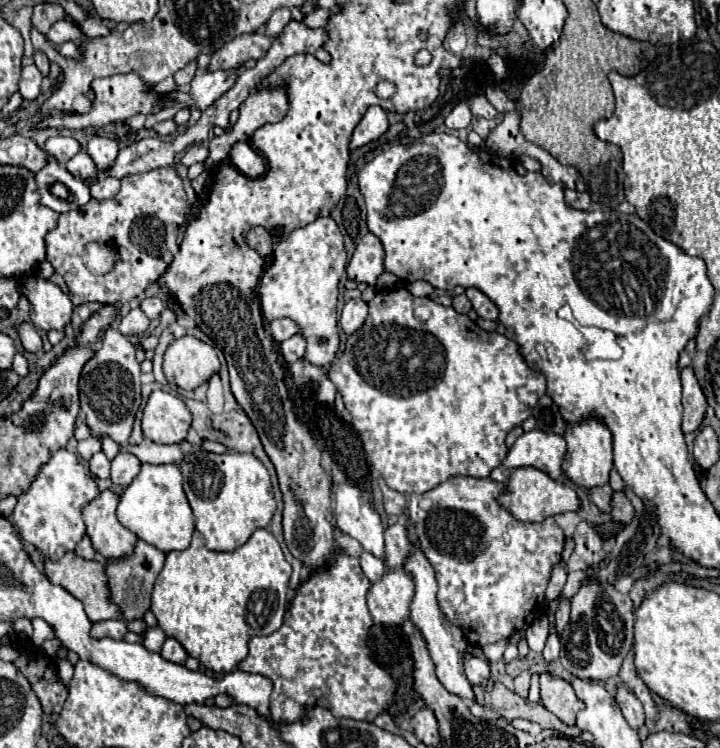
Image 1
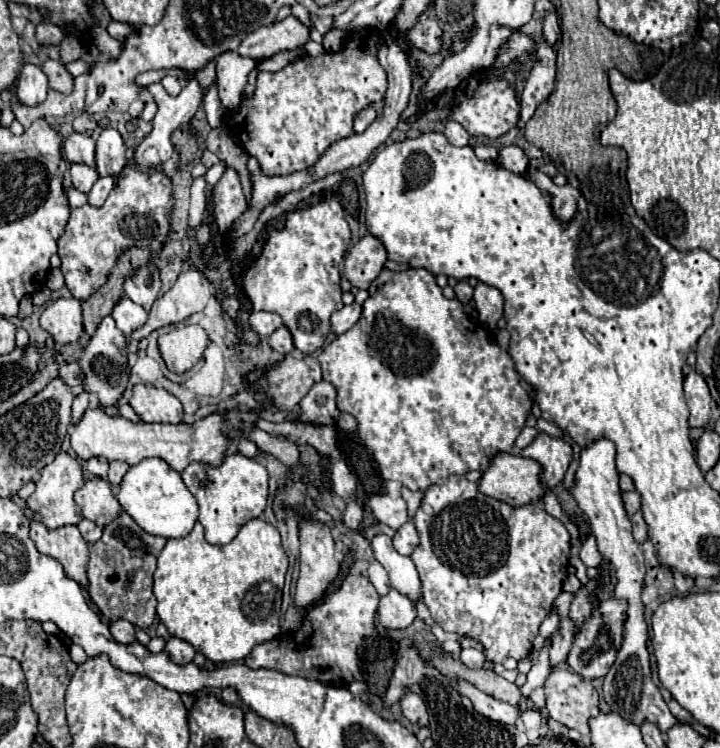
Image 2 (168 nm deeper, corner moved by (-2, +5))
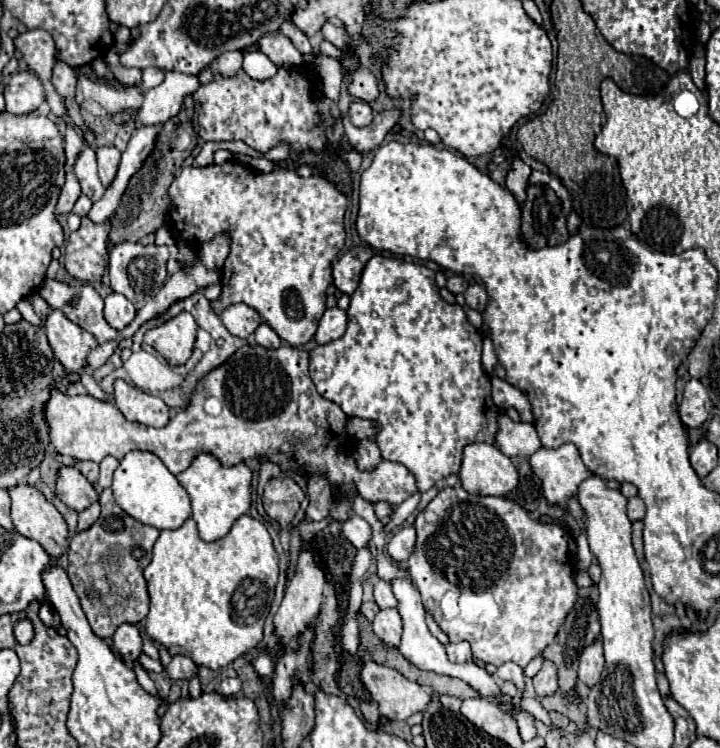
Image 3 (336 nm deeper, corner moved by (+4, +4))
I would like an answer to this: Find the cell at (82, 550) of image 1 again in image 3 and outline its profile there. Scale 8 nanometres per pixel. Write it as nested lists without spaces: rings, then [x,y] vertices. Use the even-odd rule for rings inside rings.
[[[96,502],[96,504],[92,504],[92,508],[88,508],[88,510],[78,514],[78,528],[76,528],[76,532],[88,530],[98,520],[98,516],[100,516],[100,504]]]

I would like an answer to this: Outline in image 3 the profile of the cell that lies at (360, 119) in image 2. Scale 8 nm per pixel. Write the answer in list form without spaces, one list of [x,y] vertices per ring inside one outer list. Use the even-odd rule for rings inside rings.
[[[354,102],[350,106],[350,120],[354,126],[368,126],[372,122],[372,108],[366,102]]]

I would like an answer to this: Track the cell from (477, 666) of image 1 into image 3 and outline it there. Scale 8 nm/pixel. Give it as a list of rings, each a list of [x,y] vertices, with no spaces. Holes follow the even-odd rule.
[[[468,642],[448,644],[448,646],[446,646],[446,652],[448,652],[448,658],[450,658],[450,662],[464,664],[464,662],[472,662],[472,660],[474,660],[474,656],[472,656],[472,650],[470,650],[470,644],[468,644]]]

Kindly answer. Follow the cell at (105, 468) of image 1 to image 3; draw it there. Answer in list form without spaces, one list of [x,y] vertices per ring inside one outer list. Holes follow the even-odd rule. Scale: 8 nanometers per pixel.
[[[78,462],[78,470],[94,484],[98,480],[98,464],[96,462]]]

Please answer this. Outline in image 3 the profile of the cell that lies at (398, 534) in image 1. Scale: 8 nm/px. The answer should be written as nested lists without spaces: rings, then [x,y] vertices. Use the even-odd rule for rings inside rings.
[[[402,526],[398,532],[392,534],[386,550],[392,560],[408,560],[408,556],[414,552],[416,532],[412,526]]]

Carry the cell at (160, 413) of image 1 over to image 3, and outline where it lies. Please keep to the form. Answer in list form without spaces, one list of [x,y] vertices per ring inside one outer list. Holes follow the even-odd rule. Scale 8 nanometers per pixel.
[[[124,380],[114,382],[114,400],[126,420],[154,428],[162,428],[170,420],[170,408],[164,404],[162,398],[146,394],[126,384]]]

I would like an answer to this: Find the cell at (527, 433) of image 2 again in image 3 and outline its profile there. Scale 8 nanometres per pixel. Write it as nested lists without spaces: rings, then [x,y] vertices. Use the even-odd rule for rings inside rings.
[[[506,412],[500,414],[500,432],[496,436],[496,444],[510,458],[528,458],[540,448],[536,428],[526,422],[512,422]]]

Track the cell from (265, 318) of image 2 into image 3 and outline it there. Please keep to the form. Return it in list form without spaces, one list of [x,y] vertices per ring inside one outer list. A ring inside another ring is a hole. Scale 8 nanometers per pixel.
[[[232,304],[232,306],[224,308],[220,318],[230,334],[244,338],[244,340],[250,340],[252,334],[256,332],[256,328],[262,324],[260,314],[246,304]]]

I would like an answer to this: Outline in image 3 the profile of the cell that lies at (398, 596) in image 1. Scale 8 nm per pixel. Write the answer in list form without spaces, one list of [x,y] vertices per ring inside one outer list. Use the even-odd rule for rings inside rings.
[[[386,608],[380,610],[372,622],[374,634],[388,646],[398,646],[400,644],[400,636],[402,636],[402,620],[396,608]]]

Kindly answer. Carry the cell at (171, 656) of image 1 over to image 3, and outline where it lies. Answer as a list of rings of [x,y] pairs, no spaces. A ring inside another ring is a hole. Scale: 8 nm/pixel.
[[[172,656],[172,662],[166,666],[166,672],[170,678],[178,680],[178,678],[184,678],[184,680],[190,680],[198,674],[198,666],[188,658],[188,656]]]

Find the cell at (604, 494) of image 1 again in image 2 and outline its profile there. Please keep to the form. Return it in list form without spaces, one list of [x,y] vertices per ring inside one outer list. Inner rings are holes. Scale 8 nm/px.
[[[636,491],[622,493],[622,499],[624,499],[624,507],[626,507],[628,515],[634,515],[640,509],[640,495]]]

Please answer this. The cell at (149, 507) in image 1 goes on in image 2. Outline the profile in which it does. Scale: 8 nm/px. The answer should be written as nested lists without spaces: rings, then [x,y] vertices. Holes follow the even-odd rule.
[[[158,457],[142,459],[138,465],[132,465],[124,475],[118,491],[118,503],[122,509],[146,531],[160,537],[186,537],[196,519],[198,519],[198,503],[194,495],[184,485],[178,471],[174,471],[166,461]]]

